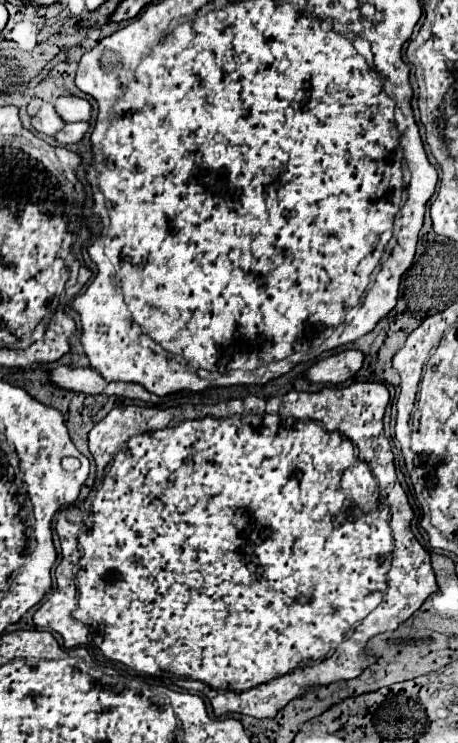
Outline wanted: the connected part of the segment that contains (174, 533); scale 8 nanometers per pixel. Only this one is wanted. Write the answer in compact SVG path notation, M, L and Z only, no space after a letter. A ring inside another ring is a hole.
M352 383L352 385L348 385L348 387L342 387L342 389L328 389L328 387L324 387L324 389L320 389L320 391L316 391L316 393L298 393L298 391L292 391L292 393L286 393L286 395L284 395L284 397L278 397L278 399L270 399L270 401L266 401L266 399L260 399L260 413L280 413L280 415L228 415L228 417L202 417L202 419L184 419L184 421L182 421L182 423L170 423L170 427L164 427L164 429L158 429L158 431L150 431L150 425L148 425L148 421L150 421L150 419L152 419L152 415L150 415L150 409L142 409L142 407L134 407L134 405L128 405L128 407L116 407L116 409L112 409L112 411L110 411L110 413L108 413L108 415L106 415L106 417L104 417L104 419L102 419L102 421L98 421L98 423L96 423L96 425L94 425L94 427L92 427L92 431L90 431L90 433L88 433L88 449L90 449L90 453L92 453L92 457L94 457L94 461L96 461L96 473L102 473L102 471L104 471L104 477L102 477L102 481L100 481L100 483L98 483L98 485L96 485L96 491L94 491L94 499L92 499L92 503L90 503L90 507L88 507L88 517L90 517L90 525L88 525L88 527L86 527L86 529L88 529L88 531L86 531L86 529L84 529L84 531L82 531L82 533L80 533L80 527L82 527L82 521L70 521L70 517L68 517L68 507L64 507L64 509L60 509L60 511L58 511L58 519L56 519L56 533L58 533L58 539L60 539L60 553L62 553L62 561L60 561L60 563L58 563L58 567L56 567L56 591L54 591L54 593L50 593L50 599L46 599L46 603L44 603L44 605L42 605L42 607L40 607L40 609L38 609L38 611L36 611L36 613L34 613L34 623L36 623L36 627L42 627L42 629L46 629L46 631L52 631L52 633L58 633L58 635L62 635L62 641L64 641L64 643L62 643L62 645L64 645L64 647L66 647L66 649L72 649L72 647L80 647L80 645L88 645L88 641L90 641L90 637L88 637L88 635L90 635L90 633L88 633L88 627L86 627L86 625L90 625L90 629L94 629L94 633L96 633L96 647L98 647L98 649L100 649L100 651L102 651L102 655L104 655L104 657L106 657L106 659L110 659L110 661L118 661L118 663L124 663L124 665L126 665L126 667L128 667L128 669L130 669L130 671L136 671L136 673L142 673L142 675L150 675L150 677L156 677L156 675L160 675L160 673L170 673L170 675L176 675L176 677L186 677L186 679L194 679L194 681L192 681L192 689L194 689L194 691L200 691L200 693L202 693L202 695L204 695L204 697L208 697L208 699L210 699L210 703L212 703L212 709L214 709L214 715L216 715L216 717L222 717L222 715L228 715L228 713L242 713L242 715L250 715L250 717L256 717L256 719L272 719L272 717L276 717L276 713L278 713L278 711L280 711L280 709L284 709L284 707L286 707L286 705L288 705L288 703L290 703L290 701L292 701L292 699L298 699L298 697L304 697L304 695L306 695L306 693L308 693L308 691L312 691L312 689L314 689L314 687L326 687L326 685L330 685L330 683L336 683L336 681L350 681L350 679L354 679L354 677L358 677L358 675L360 675L360 673L362 673L362 671L364 671L364 669L366 669L366 667L370 667L370 665L372 665L372 663L376 663L376 655L374 655L374 653L366 653L366 647L368 647L368 643L370 643L370 639L372 639L372 637L376 637L376 635L380 635L380 633L386 633L386 631L396 631L396 629L398 629L398 625L400 625L400 623L404 623L404 621L406 621L406 619L410 619L410 617L412 617L412 613L414 613L414 611L418 611L418 609L420 609L420 607L422 607L422 603L424 603L424 601L426 601L426 599L428 599L428 597L430 597L430 595L434 595L434 593L438 593L438 585L436 585L436 577L434 577L434 569L432 569L432 565L430 565L430 553L428 553L428 551L426 551L426 549L424 549L424 547L422 547L422 545L420 545L420 543L418 543L418 541L416 541L416 539L414 539L414 535L412 535L412 531L410 531L410 521L412 521L412 517L414 517L414 513L412 513L412 509L410 509L410 503L408 503L408 497L406 497L406 493L404 493L404 489L402 489L402 485L401 485L401 483L400 483L400 482L399 482L399 480L398 480L398 479L396 479L396 471L394 471L394 461L392 461L392 459L394 459L394 455L392 455L392 449L390 449L390 441L388 441L388 439L386 439L386 437L384 437L384 423L382 423L382 419L384 419L384 411L386 411L386 405L388 405L388 389L386 389L386 387L384 387L384 385L380 385L380 383ZM356 447L358 447L358 451L360 451L360 457L356 457L356 453L354 453L354 449L356 449ZM356 623L360 623L360 625L358 625L358 629L356 629L356 631L354 631L354 633L352 633L352 637L350 637L350 639L346 639L346 635L348 635L348 631L350 631L350 629L352 629L352 627L354 627L354 625L356 625ZM306 661L320 661L320 663L312 663L312 665L308 665L308 667L304 667L304 669L298 669L298 667L302 667L302 663L306 663Z

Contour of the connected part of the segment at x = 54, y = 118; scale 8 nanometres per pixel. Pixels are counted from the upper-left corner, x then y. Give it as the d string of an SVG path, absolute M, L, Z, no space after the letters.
M44 103L38 109L38 113L32 117L32 129L36 129L38 133L44 133L44 135L54 135L54 131L60 131L62 125L64 125L62 119L54 111L54 107L50 107L50 103Z

